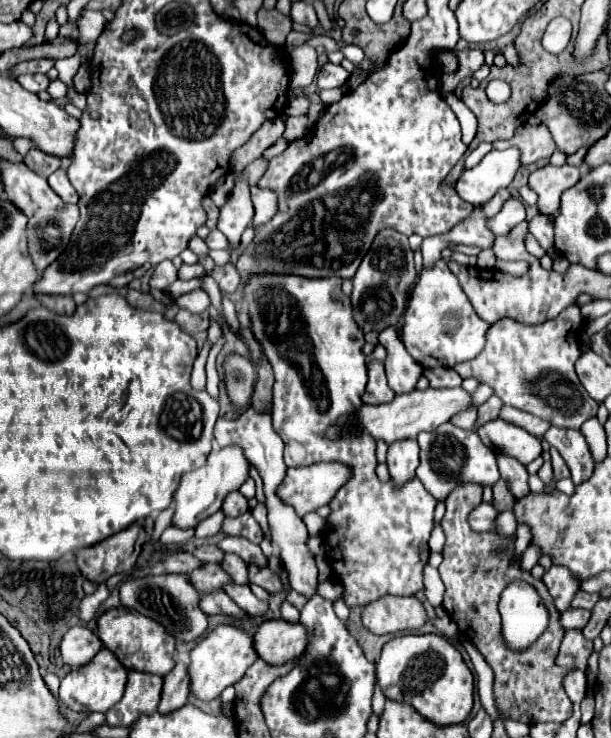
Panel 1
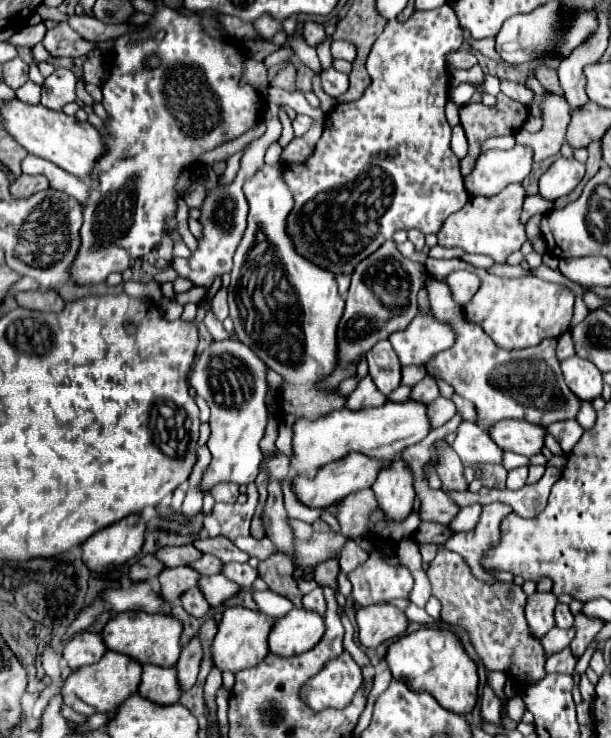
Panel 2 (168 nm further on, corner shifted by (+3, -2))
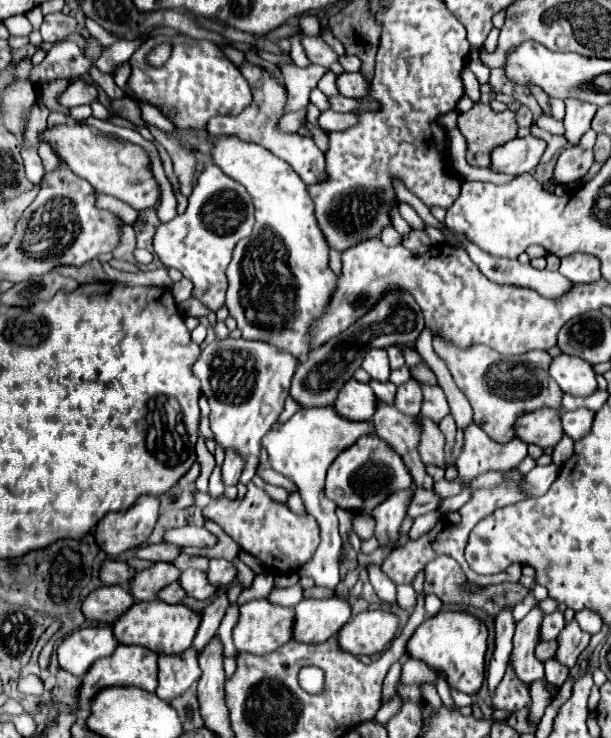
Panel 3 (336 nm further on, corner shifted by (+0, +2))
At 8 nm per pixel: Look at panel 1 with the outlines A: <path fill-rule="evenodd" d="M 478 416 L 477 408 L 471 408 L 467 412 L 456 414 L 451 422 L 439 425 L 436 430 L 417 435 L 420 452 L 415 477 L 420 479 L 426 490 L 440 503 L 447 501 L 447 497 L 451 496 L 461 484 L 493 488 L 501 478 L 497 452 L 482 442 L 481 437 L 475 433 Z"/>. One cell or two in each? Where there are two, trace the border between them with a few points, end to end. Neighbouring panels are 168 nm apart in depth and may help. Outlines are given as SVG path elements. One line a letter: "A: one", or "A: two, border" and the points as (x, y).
A: two, border (451, 421), (459, 428), (474, 432)

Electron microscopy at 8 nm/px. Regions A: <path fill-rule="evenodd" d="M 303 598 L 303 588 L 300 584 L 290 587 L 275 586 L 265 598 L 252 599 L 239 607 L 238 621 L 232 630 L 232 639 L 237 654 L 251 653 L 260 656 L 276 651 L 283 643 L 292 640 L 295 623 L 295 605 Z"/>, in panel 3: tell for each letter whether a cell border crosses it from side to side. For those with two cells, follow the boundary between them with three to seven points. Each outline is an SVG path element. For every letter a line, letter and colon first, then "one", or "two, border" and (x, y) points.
A: two, border (264, 598), (272, 603), (293, 608)

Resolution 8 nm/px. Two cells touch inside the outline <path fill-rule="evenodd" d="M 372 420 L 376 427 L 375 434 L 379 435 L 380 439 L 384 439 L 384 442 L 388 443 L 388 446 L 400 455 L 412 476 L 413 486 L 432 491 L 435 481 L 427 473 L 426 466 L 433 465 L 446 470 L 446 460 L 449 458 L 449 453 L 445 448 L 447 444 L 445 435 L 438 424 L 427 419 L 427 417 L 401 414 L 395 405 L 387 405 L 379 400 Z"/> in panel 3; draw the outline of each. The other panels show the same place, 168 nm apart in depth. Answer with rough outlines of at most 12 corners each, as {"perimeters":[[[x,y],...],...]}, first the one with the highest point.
{"perimeters":[[[378,400],[375,434],[400,455],[413,486],[435,481],[419,453],[421,416]],[[421,416],[419,453],[426,466],[446,470],[449,453],[438,424]]]}

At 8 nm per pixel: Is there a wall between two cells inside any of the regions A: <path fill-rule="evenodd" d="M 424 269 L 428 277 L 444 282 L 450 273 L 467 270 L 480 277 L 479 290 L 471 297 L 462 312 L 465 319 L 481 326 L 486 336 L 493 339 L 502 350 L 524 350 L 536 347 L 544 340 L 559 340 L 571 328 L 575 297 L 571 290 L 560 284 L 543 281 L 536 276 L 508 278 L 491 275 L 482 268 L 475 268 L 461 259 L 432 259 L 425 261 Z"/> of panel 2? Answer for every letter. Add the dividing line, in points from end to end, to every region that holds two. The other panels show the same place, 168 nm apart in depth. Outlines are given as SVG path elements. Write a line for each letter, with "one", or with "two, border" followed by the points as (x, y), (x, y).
A: one

